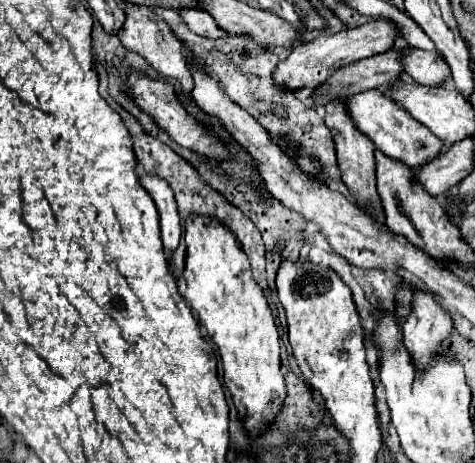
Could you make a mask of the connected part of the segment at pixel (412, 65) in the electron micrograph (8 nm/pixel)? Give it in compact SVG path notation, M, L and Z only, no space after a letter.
M414 47L404 49L404 71L424 87L440 87L450 79L450 69L442 55Z

